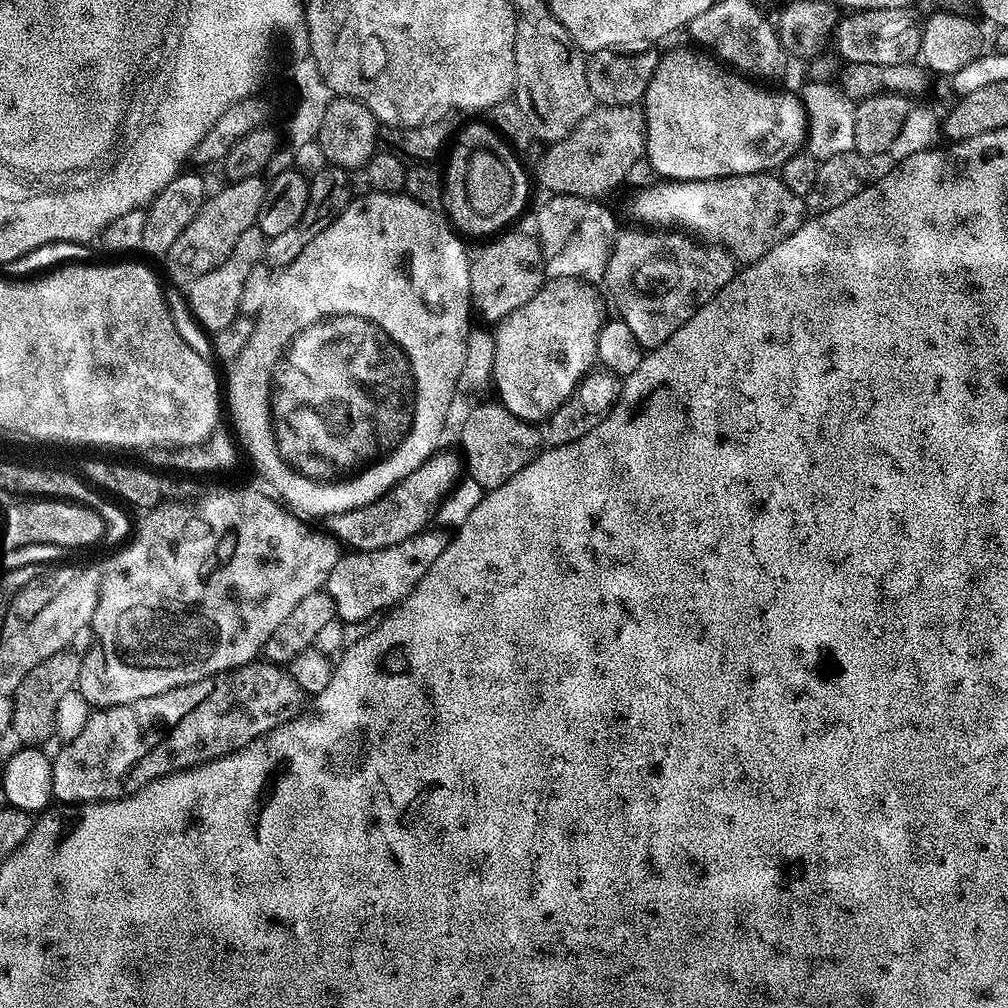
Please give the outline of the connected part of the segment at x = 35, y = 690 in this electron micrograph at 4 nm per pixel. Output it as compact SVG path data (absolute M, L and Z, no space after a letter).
M65 650L46 658L42 666L34 666L30 674L16 688L14 693L15 716L12 719L12 732L28 746L36 746L56 728L56 715L60 712L60 703L79 685L84 664L81 653Z

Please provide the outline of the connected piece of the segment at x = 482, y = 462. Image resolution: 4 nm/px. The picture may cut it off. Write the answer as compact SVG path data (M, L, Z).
M499 402L480 404L470 409L460 424L460 448L466 476L487 490L510 482L537 456L542 448L542 432L535 423L510 414Z

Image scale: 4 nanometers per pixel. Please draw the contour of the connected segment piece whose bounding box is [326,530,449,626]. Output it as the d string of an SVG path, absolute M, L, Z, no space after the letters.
M422 531L398 546L386 546L373 552L349 551L341 555L326 585L326 591L336 607L336 614L345 625L352 626L359 620L379 617L395 609L422 582L422 578L438 562L438 554L446 550L449 537Z

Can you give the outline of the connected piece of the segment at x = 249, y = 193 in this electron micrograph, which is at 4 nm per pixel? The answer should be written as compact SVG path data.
M251 176L233 180L223 186L225 188L221 192L213 191L207 197L194 220L182 230L182 234L178 235L167 252L168 272L176 284L187 285L194 278L210 274L210 270L222 266L222 262L230 258L239 236L255 225L258 210L262 210L262 198L268 189L267 183L260 176Z

